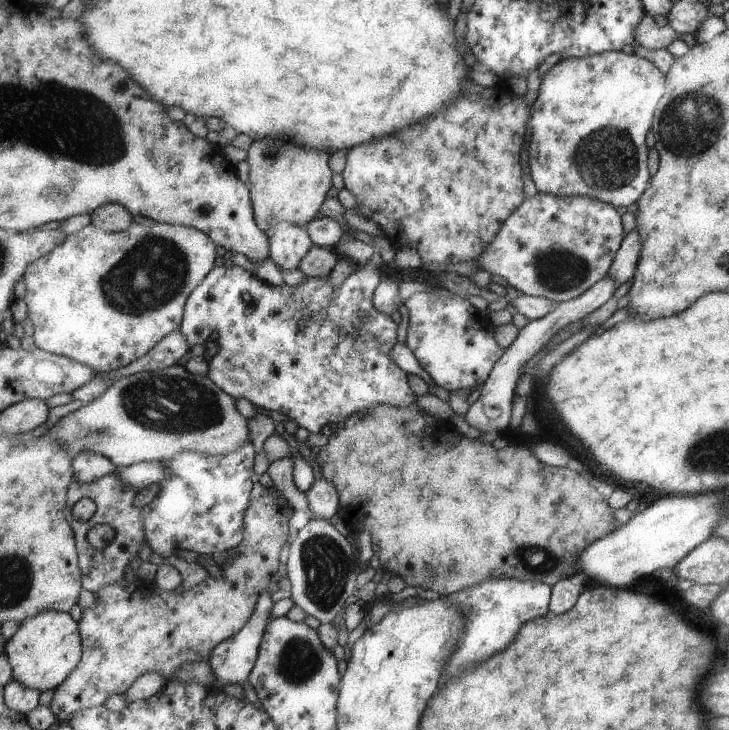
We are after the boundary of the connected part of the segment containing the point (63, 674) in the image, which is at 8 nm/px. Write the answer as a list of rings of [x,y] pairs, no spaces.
[[[48,611],[27,618],[20,632],[9,640],[6,652],[15,668],[15,678],[26,688],[41,693],[55,691],[67,682],[82,662],[84,643],[80,621],[62,611]]]

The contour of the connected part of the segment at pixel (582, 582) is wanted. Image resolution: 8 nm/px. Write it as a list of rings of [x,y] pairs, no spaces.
[[[583,572],[560,579],[558,583],[551,586],[550,610],[554,614],[562,614],[570,610],[587,586],[587,576]]]

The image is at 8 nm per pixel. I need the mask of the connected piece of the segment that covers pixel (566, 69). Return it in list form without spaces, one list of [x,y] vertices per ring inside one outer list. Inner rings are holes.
[[[606,51],[584,57],[566,57],[560,59],[550,70],[542,76],[536,102],[532,105],[532,136],[530,146],[528,146],[529,164],[532,171],[532,178],[538,191],[558,195],[559,197],[586,197],[599,200],[603,203],[611,204],[614,208],[630,206],[638,202],[643,192],[648,188],[648,182],[651,182],[650,169],[646,160],[648,160],[648,146],[646,146],[646,134],[650,132],[652,116],[656,115],[659,100],[664,96],[664,76],[652,62],[640,58],[636,53],[626,54],[623,51]]]

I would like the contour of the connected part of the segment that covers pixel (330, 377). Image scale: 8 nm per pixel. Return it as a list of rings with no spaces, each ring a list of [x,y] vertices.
[[[374,253],[370,260],[363,265],[355,266],[354,271],[349,275],[338,288],[330,285],[328,277],[307,277],[300,285],[289,286],[284,283],[282,286],[273,286],[266,283],[258,276],[249,274],[241,267],[232,264],[216,267],[194,291],[186,302],[186,310],[183,312],[182,326],[180,332],[187,338],[190,348],[200,351],[209,340],[210,334],[218,330],[216,342],[219,344],[219,352],[209,360],[209,377],[215,381],[224,392],[236,399],[246,399],[253,402],[257,408],[281,412],[292,421],[296,421],[299,427],[304,427],[309,433],[318,434],[329,423],[340,425],[352,415],[368,411],[377,405],[388,405],[389,407],[410,407],[417,400],[415,392],[411,389],[408,373],[400,369],[394,360],[390,358],[392,347],[398,342],[396,340],[396,329],[398,325],[390,315],[376,310],[374,304],[375,288],[381,283],[382,258],[380,253]]]

